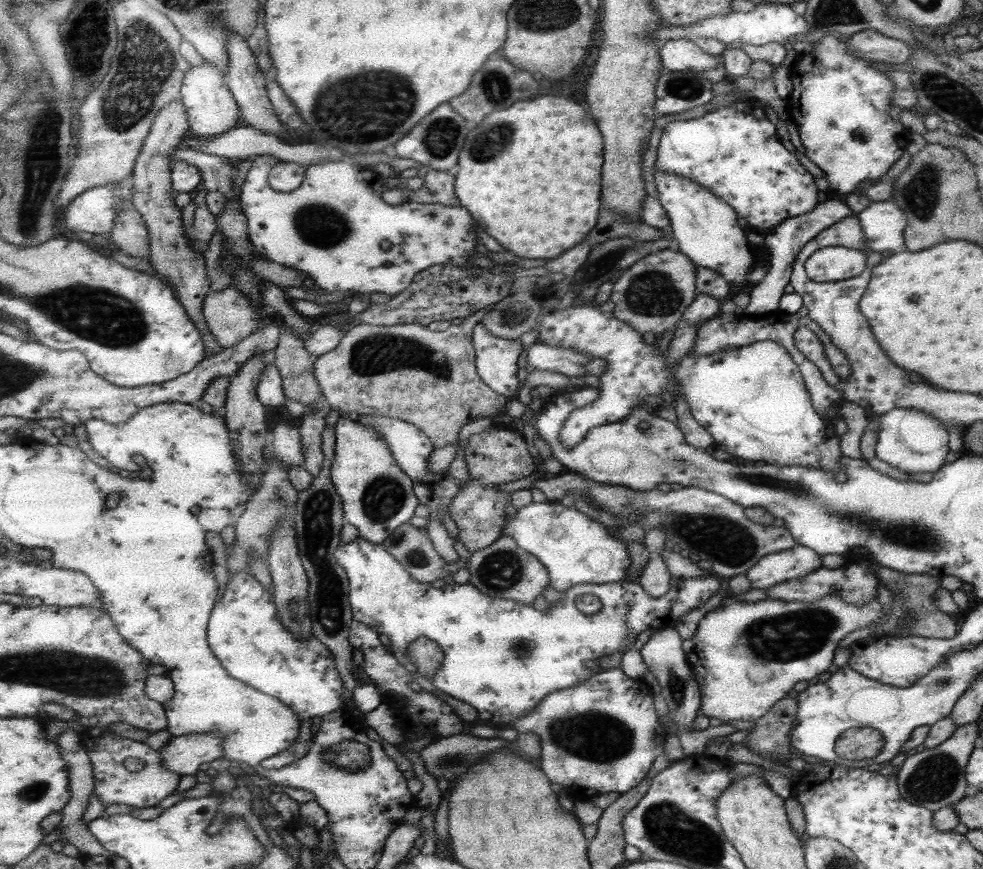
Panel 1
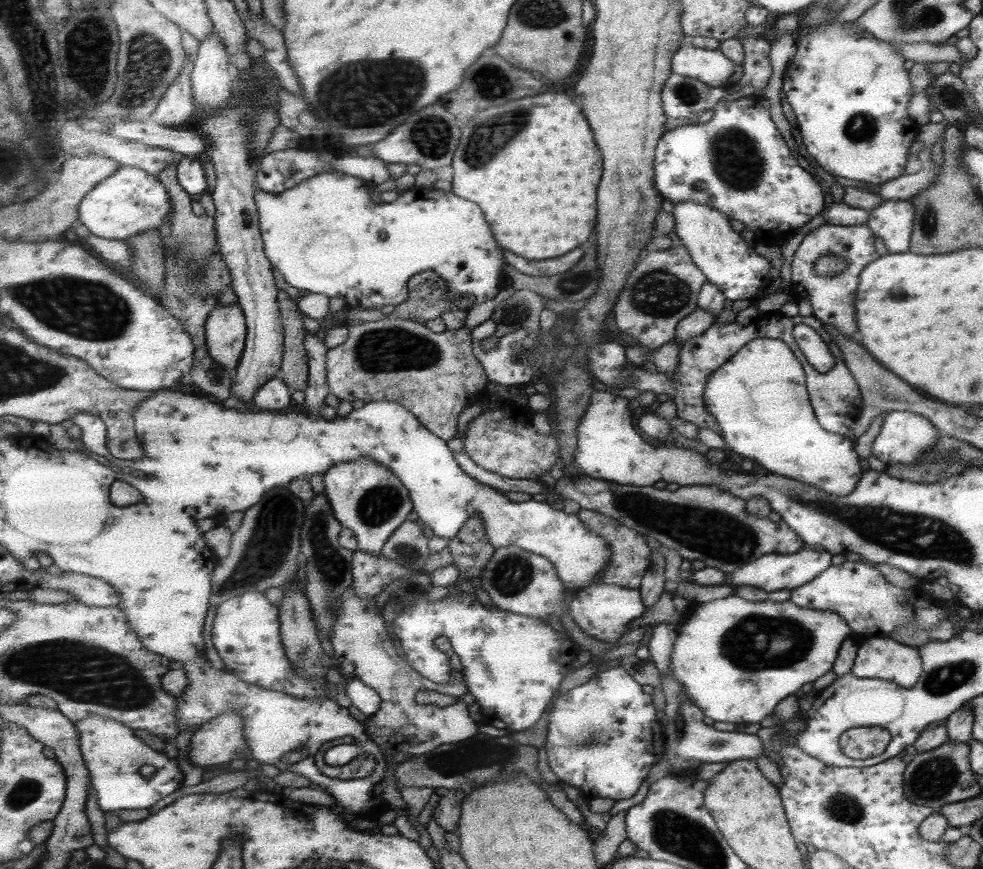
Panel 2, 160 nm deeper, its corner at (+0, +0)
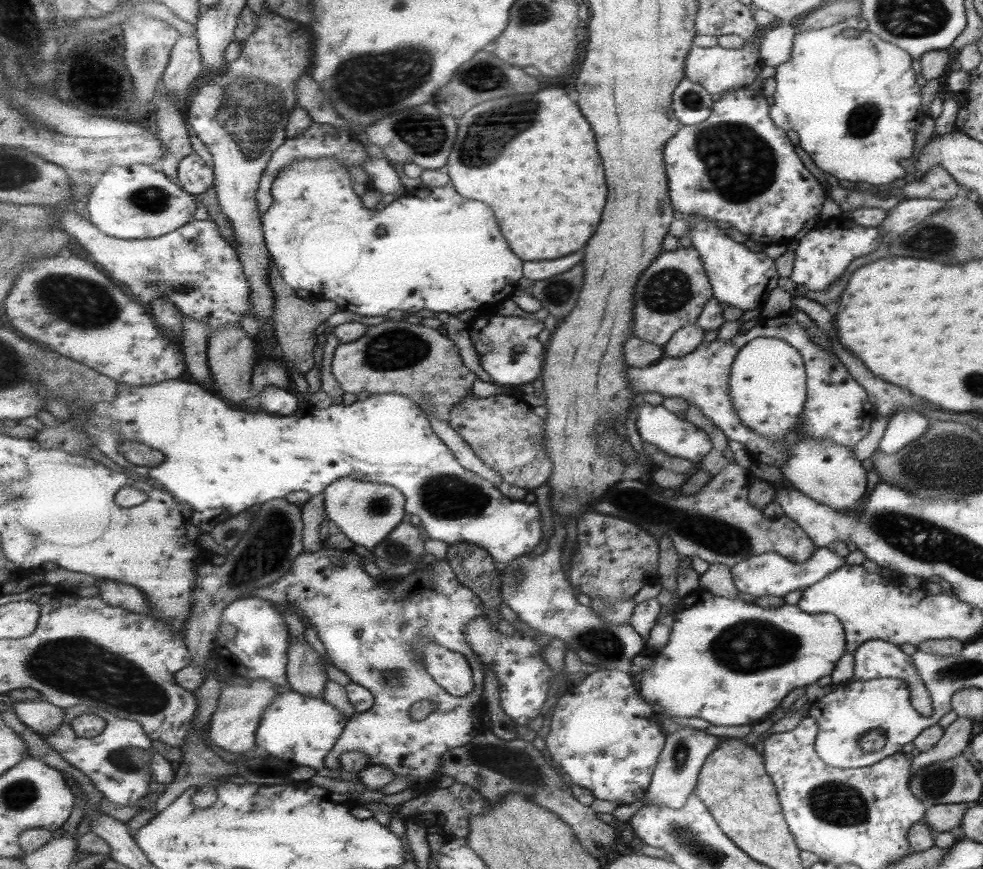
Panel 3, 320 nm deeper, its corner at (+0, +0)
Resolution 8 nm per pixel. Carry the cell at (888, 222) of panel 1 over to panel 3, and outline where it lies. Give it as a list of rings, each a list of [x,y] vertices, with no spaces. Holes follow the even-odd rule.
[[[899,198],[897,205],[893,209],[886,211],[885,218],[881,226],[887,232],[903,234],[923,218],[935,214],[946,206],[946,201],[937,199],[920,199],[920,198]]]

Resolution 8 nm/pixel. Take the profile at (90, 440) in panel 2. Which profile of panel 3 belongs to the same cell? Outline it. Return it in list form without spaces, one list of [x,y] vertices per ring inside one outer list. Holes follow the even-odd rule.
[[[181,380],[137,387],[119,383],[118,398],[113,402],[93,405],[87,421],[81,424],[90,434],[94,445],[121,467],[161,482],[171,478],[171,488],[167,488],[167,492],[193,506],[195,514],[191,516],[191,522],[205,532],[211,532],[217,524],[229,520],[253,504],[263,504],[277,498],[286,499],[298,491],[318,496],[338,478],[351,476],[355,480],[399,488],[399,492],[405,496],[405,512],[413,515],[421,530],[426,531],[431,539],[442,540],[450,545],[459,542],[480,545],[490,551],[500,572],[504,572],[515,559],[535,550],[543,540],[541,510],[537,503],[529,504],[524,500],[508,498],[491,482],[467,470],[433,431],[428,416],[425,416],[420,406],[397,392],[372,394],[350,405],[332,403],[320,410],[303,406],[295,415],[282,416],[255,408],[245,410],[236,407],[197,384]],[[124,440],[135,440],[165,452],[165,464],[151,470],[147,466],[133,465],[120,452]]]

